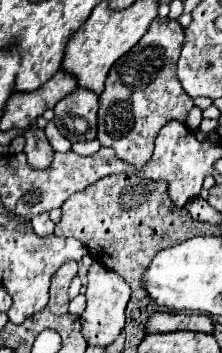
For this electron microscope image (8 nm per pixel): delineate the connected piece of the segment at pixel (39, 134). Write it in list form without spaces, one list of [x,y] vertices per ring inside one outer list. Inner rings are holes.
[[[32,124],[26,132],[24,132],[24,138],[26,138],[26,156],[28,156],[28,162],[30,166],[42,170],[42,168],[48,168],[48,164],[52,162],[52,146],[50,142],[46,140],[46,134],[44,130],[40,130],[36,124]]]

